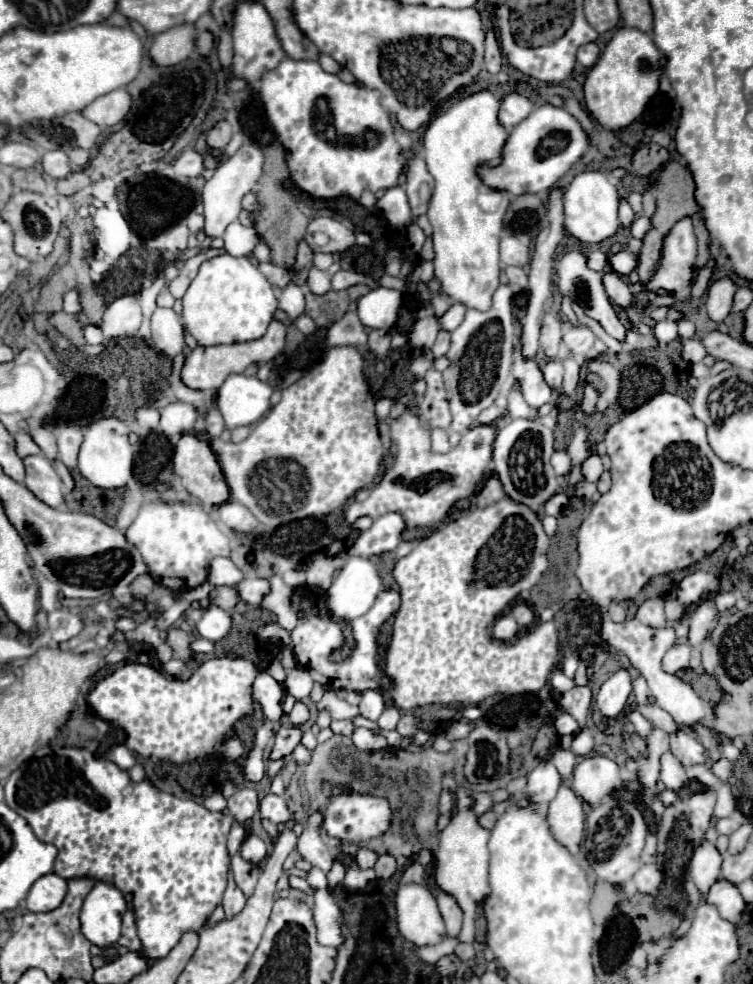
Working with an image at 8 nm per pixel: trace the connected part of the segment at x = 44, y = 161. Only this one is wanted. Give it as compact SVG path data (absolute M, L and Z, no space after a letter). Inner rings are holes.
M51 150L51 152L45 152L41 156L41 166L43 170L53 176L53 178L65 178L69 172L71 172L71 164L69 164L69 158L63 150Z

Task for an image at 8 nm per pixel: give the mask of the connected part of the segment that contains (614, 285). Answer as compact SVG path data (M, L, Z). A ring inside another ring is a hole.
M607 272L603 276L603 282L605 282L605 292L607 296L611 298L611 302L619 308L629 308L631 304L635 304L635 294L633 290L629 288L627 282L623 282L619 278L619 274L613 274L613 272Z

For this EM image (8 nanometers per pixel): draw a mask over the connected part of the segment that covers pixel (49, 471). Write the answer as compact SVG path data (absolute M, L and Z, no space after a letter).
M41 454L27 456L23 462L25 462L25 468L27 468L25 486L37 498L41 498L41 502L45 502L47 506L59 508L61 502L63 502L61 478L55 472L55 468L51 466L51 462L45 456L41 456Z

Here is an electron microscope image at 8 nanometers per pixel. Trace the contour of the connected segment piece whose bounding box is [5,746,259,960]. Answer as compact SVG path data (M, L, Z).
M69 746L37 750L7 778L5 796L7 806L29 822L39 840L57 846L57 876L65 880L89 876L133 894L137 932L147 956L153 960L167 956L177 946L183 932L199 930L221 904L229 876L227 834L235 820L247 820L259 808L257 792L253 788L239 788L229 798L229 814L211 812L193 800L181 800L169 792L161 792L147 778L133 782L129 772L121 770L111 760L95 758L95 754L87 750Z

